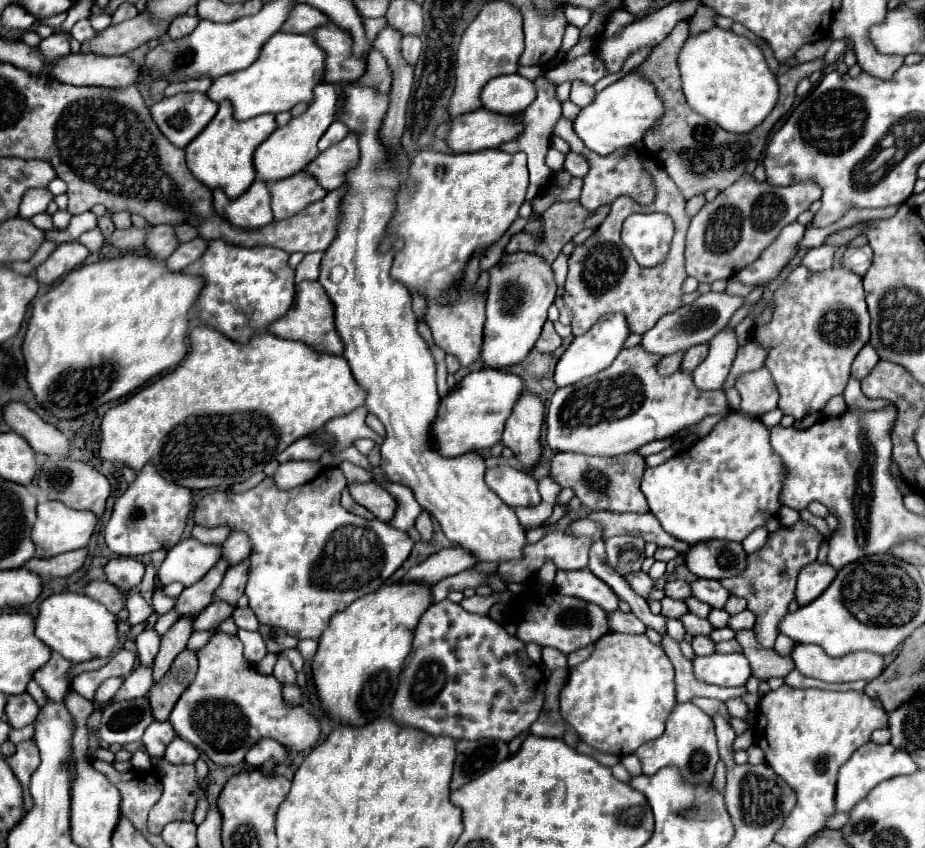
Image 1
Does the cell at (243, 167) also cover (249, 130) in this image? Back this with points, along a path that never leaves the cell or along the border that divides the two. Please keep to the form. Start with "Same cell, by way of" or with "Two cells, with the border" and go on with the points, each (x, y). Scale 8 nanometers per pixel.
Same cell, by way of (251, 142)

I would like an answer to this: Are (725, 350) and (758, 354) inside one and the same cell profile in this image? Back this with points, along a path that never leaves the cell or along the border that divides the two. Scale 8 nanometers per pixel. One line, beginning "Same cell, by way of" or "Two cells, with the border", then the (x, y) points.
Two cells, with the border (722, 390), (740, 346)

